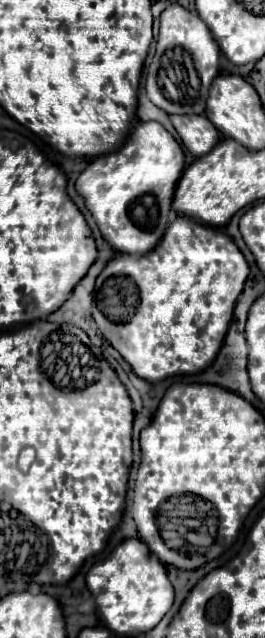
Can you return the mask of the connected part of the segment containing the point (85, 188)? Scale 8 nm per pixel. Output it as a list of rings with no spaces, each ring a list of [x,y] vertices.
[[[141,121],[121,149],[89,163],[75,187],[115,251],[149,253],[167,229],[175,185],[183,167],[185,155],[175,137],[157,121]]]

